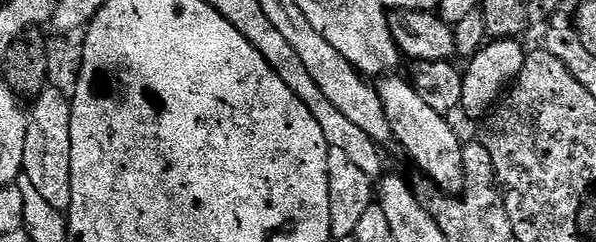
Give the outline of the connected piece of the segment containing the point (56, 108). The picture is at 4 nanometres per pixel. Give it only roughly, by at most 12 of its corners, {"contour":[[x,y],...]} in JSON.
{"contour":[[55,85],[30,107],[23,173],[67,212],[72,101]]}

